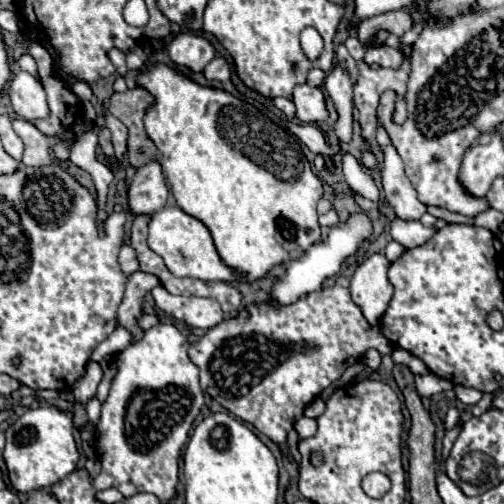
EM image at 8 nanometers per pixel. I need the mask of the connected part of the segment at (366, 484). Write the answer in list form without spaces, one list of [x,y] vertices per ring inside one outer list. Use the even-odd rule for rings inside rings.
[[[371,472],[363,478],[361,486],[367,496],[385,496],[391,488],[391,480],[381,472]]]

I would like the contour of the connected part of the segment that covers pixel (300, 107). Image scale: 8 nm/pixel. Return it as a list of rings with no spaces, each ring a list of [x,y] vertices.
[[[301,84],[293,90],[293,102],[297,106],[297,118],[305,124],[323,122],[329,118],[325,106],[325,94],[321,92],[321,88],[311,88],[307,84]]]

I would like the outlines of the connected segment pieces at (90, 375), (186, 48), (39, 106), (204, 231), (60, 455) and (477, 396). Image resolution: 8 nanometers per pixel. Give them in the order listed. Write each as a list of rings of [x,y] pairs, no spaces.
[[[89,362],[87,366],[87,374],[81,376],[81,380],[77,380],[77,384],[73,386],[73,396],[81,402],[81,404],[87,404],[91,396],[95,396],[95,390],[97,390],[97,384],[101,382],[103,378],[103,372],[101,372],[101,366],[97,362]]]
[[[181,32],[169,42],[169,56],[177,66],[187,66],[201,72],[215,56],[215,46],[205,34]]]
[[[17,72],[9,84],[9,98],[13,104],[13,110],[23,120],[39,120],[49,116],[49,106],[45,98],[45,90],[37,78],[33,78],[29,72]]]
[[[165,206],[163,210],[153,214],[149,222],[149,246],[153,252],[163,256],[165,266],[175,276],[181,276],[181,278],[189,276],[189,278],[199,278],[199,280],[225,280],[225,282],[243,280],[241,272],[223,264],[213,244],[209,228],[201,220],[185,214],[179,206]]]
[[[51,406],[27,410],[7,428],[5,436],[7,446],[3,450],[3,460],[9,470],[11,486],[17,492],[27,494],[33,490],[51,488],[75,470],[79,452],[73,438],[73,416],[69,412],[61,412],[59,408]]]
[[[455,384],[455,386],[453,386],[453,392],[455,392],[455,396],[457,396],[463,404],[475,404],[475,402],[481,400],[481,392],[477,392],[475,388],[465,388],[465,386]]]

